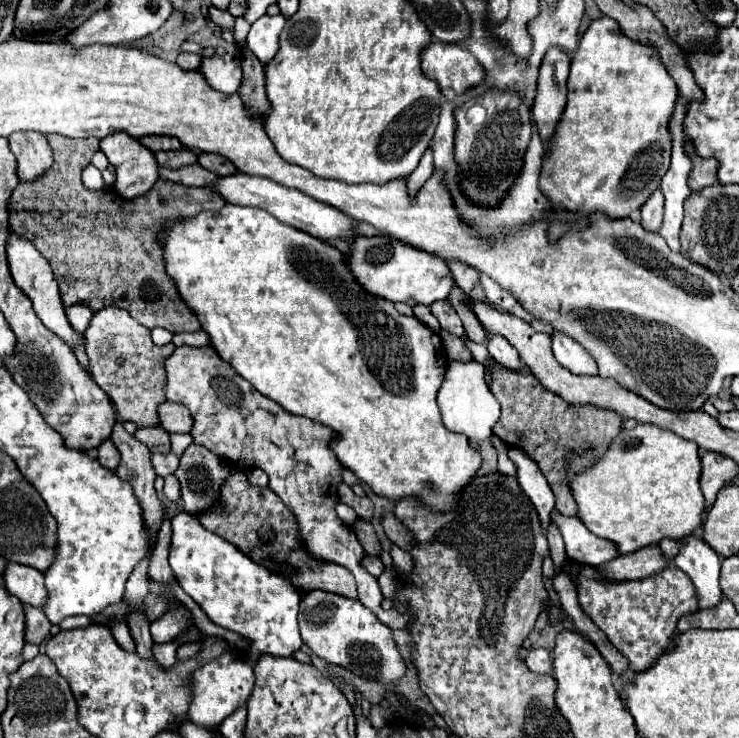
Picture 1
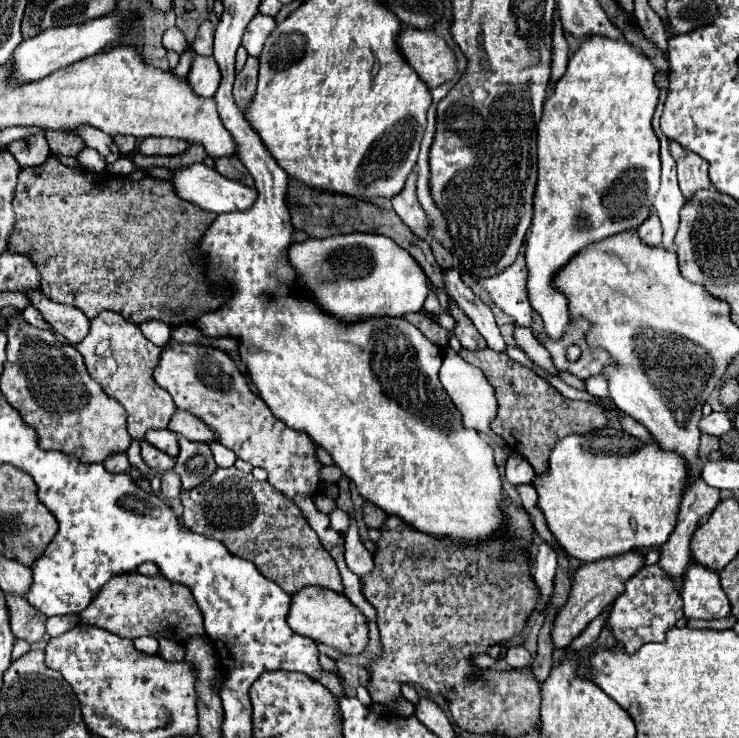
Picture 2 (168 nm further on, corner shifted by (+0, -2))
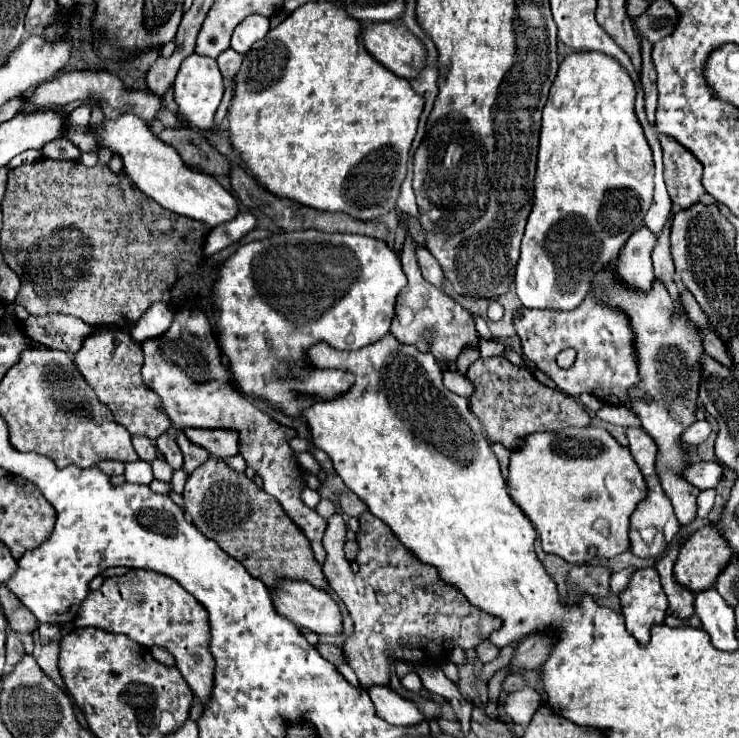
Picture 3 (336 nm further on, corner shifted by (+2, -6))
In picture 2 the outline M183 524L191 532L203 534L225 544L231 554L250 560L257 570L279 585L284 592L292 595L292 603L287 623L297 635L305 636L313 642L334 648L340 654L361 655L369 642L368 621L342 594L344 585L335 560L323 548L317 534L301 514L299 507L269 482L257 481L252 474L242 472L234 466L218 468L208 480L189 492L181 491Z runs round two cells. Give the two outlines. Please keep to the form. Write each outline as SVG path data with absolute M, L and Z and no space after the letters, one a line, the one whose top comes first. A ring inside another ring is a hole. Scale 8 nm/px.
M234 466L218 468L204 484L197 485L189 492L181 491L180 499L183 504L181 517L189 531L225 544L231 554L253 562L265 578L275 582L289 595L309 586L327 588L337 593L343 592L341 573L335 560L323 548L317 534L305 520L304 514L301 514L294 502L270 486L268 481L258 482L251 473L242 472Z
M309 586L292 595L292 603L287 623L297 635L305 636L313 642L334 648L340 654L361 655L369 642L368 621L354 607L345 594L327 588Z

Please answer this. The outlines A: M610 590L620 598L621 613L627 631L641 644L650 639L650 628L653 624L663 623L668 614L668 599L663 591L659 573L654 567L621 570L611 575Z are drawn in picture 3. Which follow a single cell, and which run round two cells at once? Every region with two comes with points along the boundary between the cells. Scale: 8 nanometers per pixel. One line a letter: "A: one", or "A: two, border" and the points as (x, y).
A: two, border (634, 569), (626, 585), (618, 595)

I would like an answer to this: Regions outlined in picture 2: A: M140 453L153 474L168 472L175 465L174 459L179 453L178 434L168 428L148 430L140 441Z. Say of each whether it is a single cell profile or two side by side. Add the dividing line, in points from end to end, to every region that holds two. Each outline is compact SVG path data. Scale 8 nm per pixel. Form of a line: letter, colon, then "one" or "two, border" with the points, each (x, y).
A: two, border (144, 438), (148, 443), (174, 458)

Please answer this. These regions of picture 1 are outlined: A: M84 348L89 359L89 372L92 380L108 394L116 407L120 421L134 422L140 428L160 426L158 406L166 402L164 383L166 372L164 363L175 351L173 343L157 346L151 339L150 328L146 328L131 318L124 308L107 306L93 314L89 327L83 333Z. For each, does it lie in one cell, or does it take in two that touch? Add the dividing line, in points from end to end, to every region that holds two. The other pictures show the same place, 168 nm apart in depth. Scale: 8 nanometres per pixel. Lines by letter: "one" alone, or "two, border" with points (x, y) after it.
A: one

